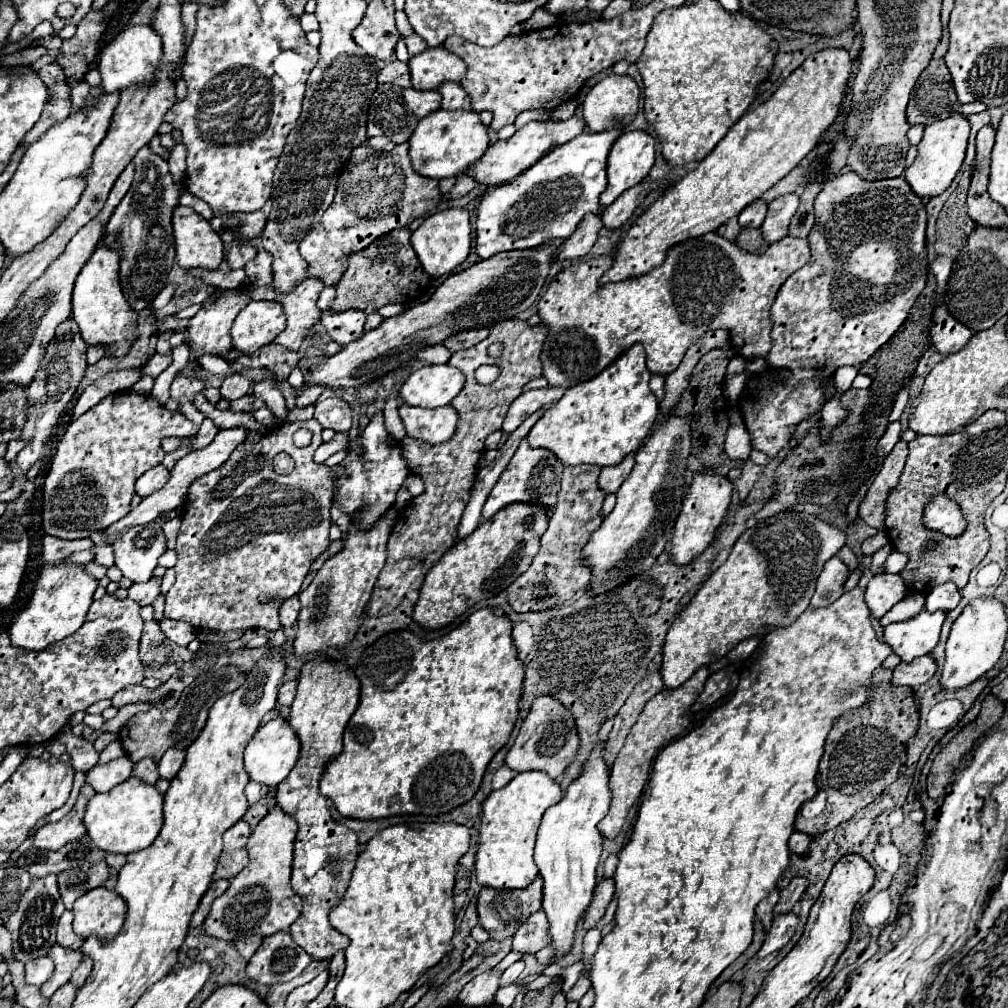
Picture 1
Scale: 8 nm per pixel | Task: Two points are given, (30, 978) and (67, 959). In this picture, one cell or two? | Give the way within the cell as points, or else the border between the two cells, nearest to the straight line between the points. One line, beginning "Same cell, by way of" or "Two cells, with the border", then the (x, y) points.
Two cells, with the border (40, 987), (45, 982), (47, 982), (49, 978), (51, 978), (54, 972), (54, 962), (53, 960), (51, 960), (51, 958), (49, 958), (49, 955)

